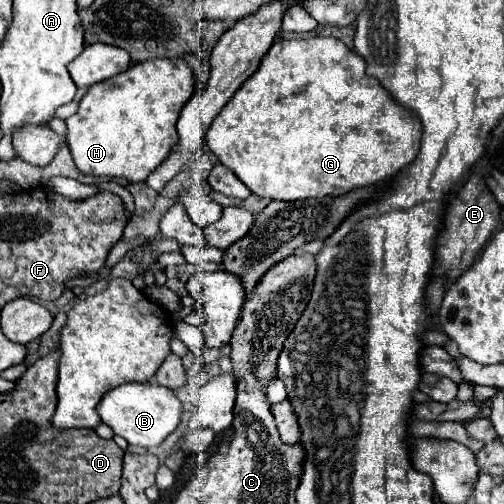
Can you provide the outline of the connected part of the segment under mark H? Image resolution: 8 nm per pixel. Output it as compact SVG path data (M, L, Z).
M168 58L134 64L128 72L122 72L120 76L114 76L104 84L94 84L80 100L78 112L66 120L68 148L72 152L76 168L90 176L126 178L132 184L144 182L168 158L170 150L174 148L178 140L178 134L176 134L178 114L182 106L192 98L192 92L196 92L192 68L182 60L178 60L178 66L176 66Z

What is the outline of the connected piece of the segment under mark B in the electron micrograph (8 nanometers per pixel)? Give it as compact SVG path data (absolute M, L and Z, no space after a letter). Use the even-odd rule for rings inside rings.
M128 382L110 390L98 404L98 414L104 424L108 424L114 434L122 436L128 444L152 448L162 444L180 424L184 408L176 398L174 390L154 384L154 382Z

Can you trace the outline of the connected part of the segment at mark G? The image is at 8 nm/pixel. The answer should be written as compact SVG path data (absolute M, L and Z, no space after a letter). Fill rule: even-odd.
M276 38L268 54L262 58L258 70L236 90L236 94L230 98L230 102L222 108L222 112L212 122L206 144L216 154L218 162L222 162L226 168L230 168L254 194L266 196L270 200L300 200L300 198L322 198L322 196L342 196L350 192L352 188L372 186L388 176L394 176L398 170L402 170L406 164L410 164L420 146L422 136L422 124L420 120L406 108L398 106L390 94L380 86L380 82L366 74L366 62L350 50L342 40L338 38Z

